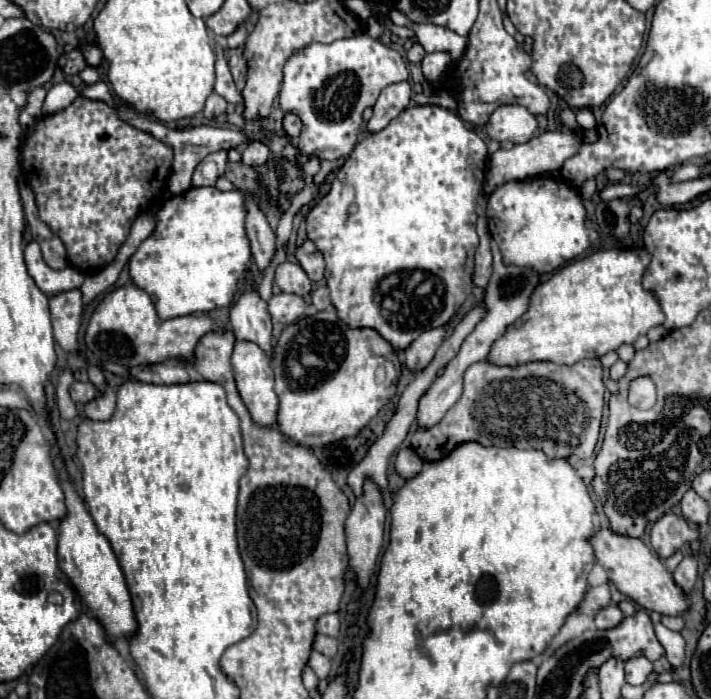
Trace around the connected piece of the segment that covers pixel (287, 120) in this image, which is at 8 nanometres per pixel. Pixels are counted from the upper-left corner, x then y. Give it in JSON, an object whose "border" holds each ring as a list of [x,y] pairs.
{"border":[[[286,113],[282,125],[284,125],[284,131],[288,133],[288,137],[298,137],[298,135],[300,135],[302,121],[300,121],[300,117],[296,117],[294,113]]]}

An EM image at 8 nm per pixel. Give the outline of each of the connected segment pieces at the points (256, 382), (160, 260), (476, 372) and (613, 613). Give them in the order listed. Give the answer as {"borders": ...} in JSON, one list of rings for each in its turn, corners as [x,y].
{"borders":[[[[236,341],[234,353],[232,353],[232,369],[234,369],[238,393],[246,405],[246,409],[250,411],[252,421],[260,427],[268,427],[268,425],[276,427],[276,423],[278,423],[278,395],[274,391],[274,373],[272,373],[270,359],[266,357],[266,353],[254,343]]],[[[198,187],[188,189],[182,195],[176,195],[166,201],[166,205],[158,211],[156,221],[158,227],[154,235],[140,243],[136,253],[130,257],[130,277],[136,287],[144,289],[160,319],[174,319],[180,315],[192,313],[208,313],[220,307],[230,307],[236,293],[240,293],[240,285],[252,275],[252,249],[246,235],[246,201],[254,199],[252,191],[218,191],[216,187]]],[[[582,359],[572,367],[546,361],[516,367],[500,367],[490,361],[474,363],[466,369],[464,393],[458,403],[432,429],[416,429],[410,441],[412,449],[424,461],[436,461],[466,441],[478,441],[482,445],[542,449],[552,459],[588,459],[594,455],[604,411],[602,373],[598,359]]],[[[608,605],[608,607],[604,607],[604,609],[598,611],[598,615],[596,615],[596,627],[598,629],[610,629],[610,627],[616,627],[622,619],[624,619],[622,611],[616,605]]]]}

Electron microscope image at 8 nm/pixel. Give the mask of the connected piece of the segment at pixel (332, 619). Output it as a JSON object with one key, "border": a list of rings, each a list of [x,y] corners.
{"border":[[[330,613],[330,615],[320,617],[318,623],[316,623],[316,631],[324,633],[328,637],[338,637],[338,631],[340,631],[340,619],[338,619],[338,615]]]}

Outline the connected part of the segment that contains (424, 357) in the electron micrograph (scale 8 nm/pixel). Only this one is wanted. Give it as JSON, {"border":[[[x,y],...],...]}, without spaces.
{"border":[[[442,325],[440,329],[428,329],[428,331],[420,333],[420,337],[416,341],[412,341],[412,345],[408,345],[408,349],[404,351],[406,365],[412,371],[424,369],[432,361],[436,349],[442,345],[446,333],[448,333],[448,325]]]}

